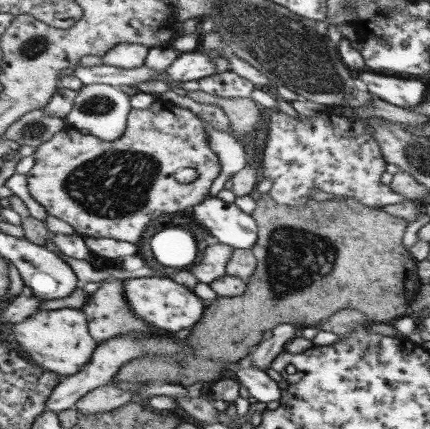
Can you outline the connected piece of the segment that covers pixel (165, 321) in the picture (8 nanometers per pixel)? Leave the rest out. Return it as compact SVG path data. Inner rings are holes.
M144 276L144 278L128 278L126 280L126 295L131 309L139 318L154 324L161 333L178 332L184 328L194 328L202 322L206 314L206 304L203 303L192 289L183 285L179 278L170 276Z

